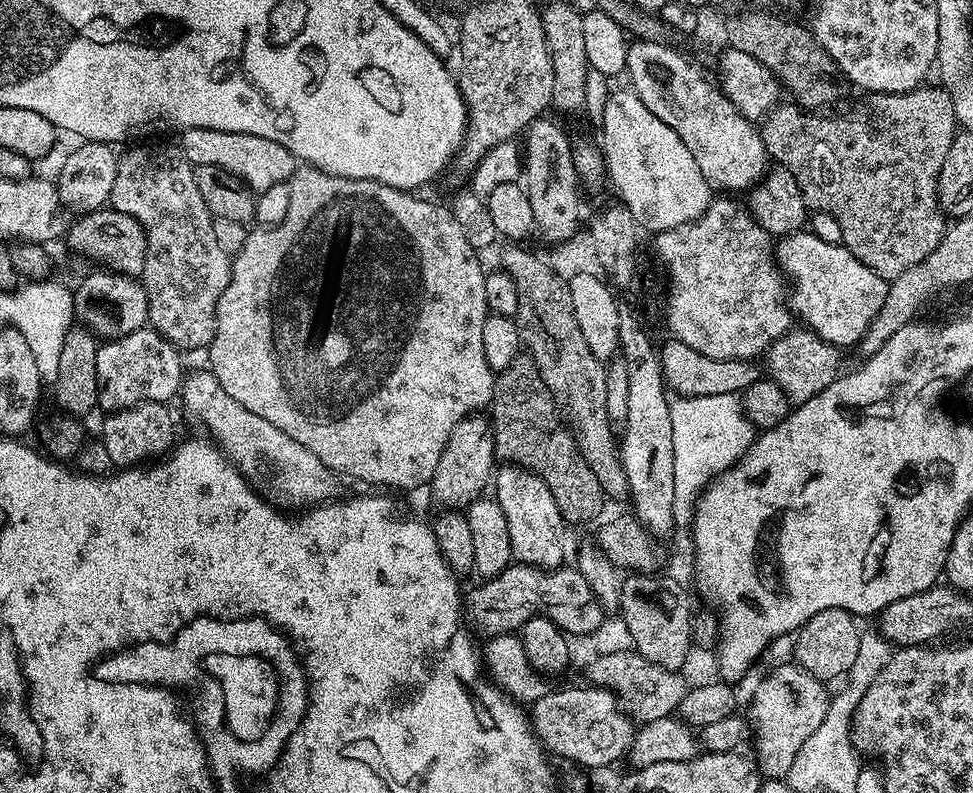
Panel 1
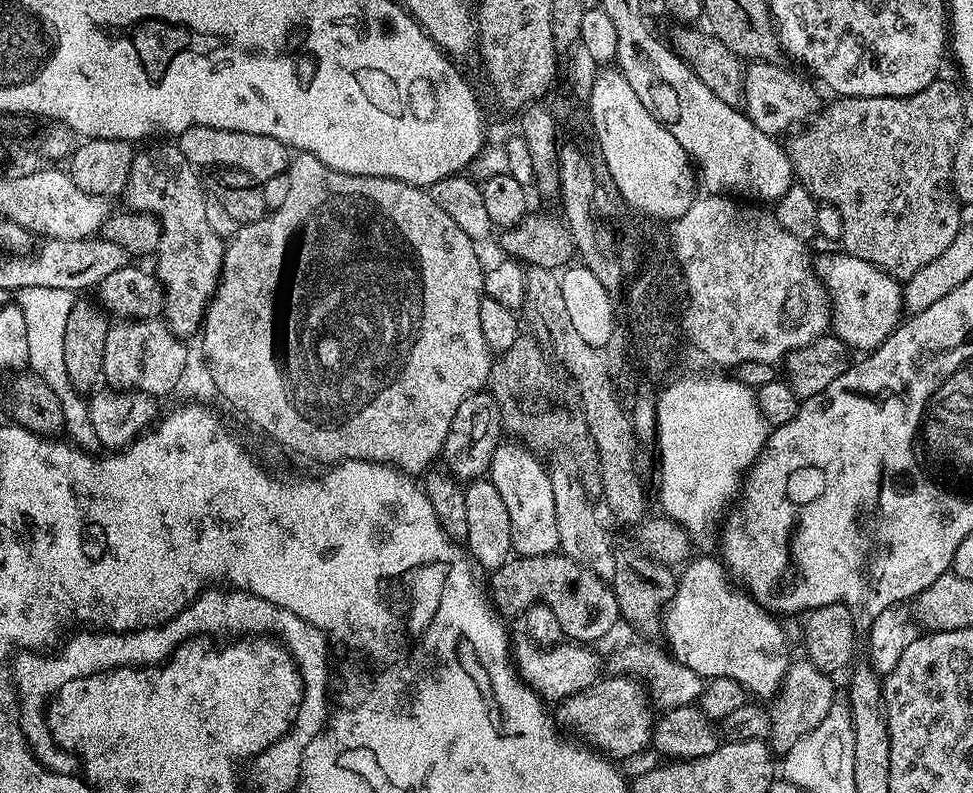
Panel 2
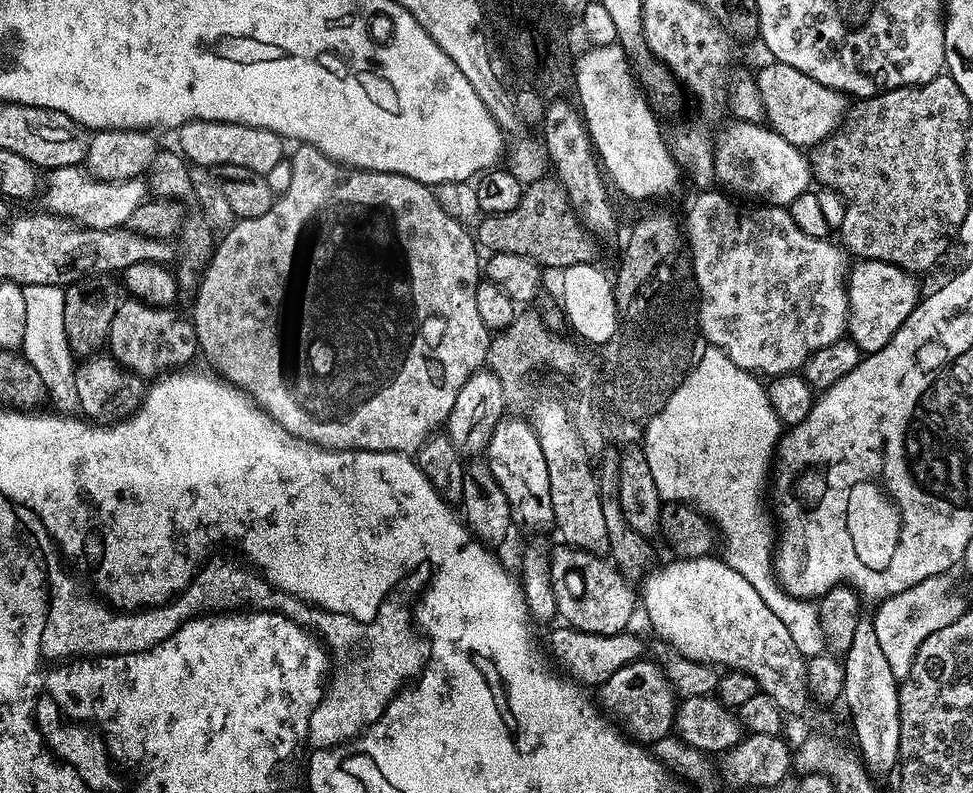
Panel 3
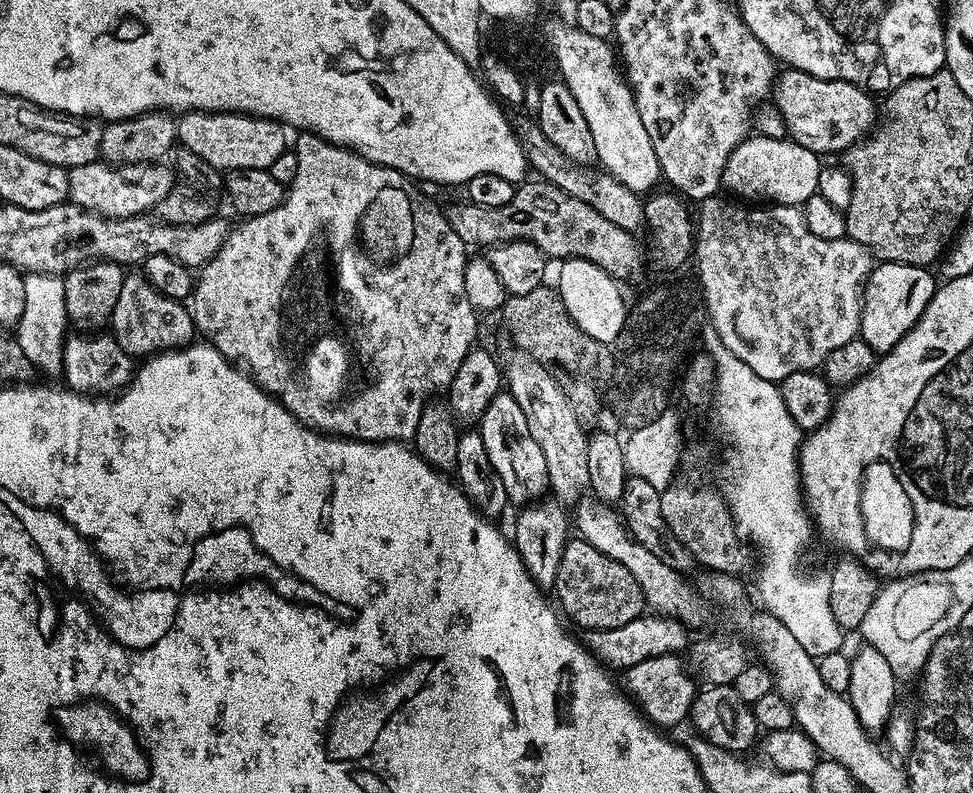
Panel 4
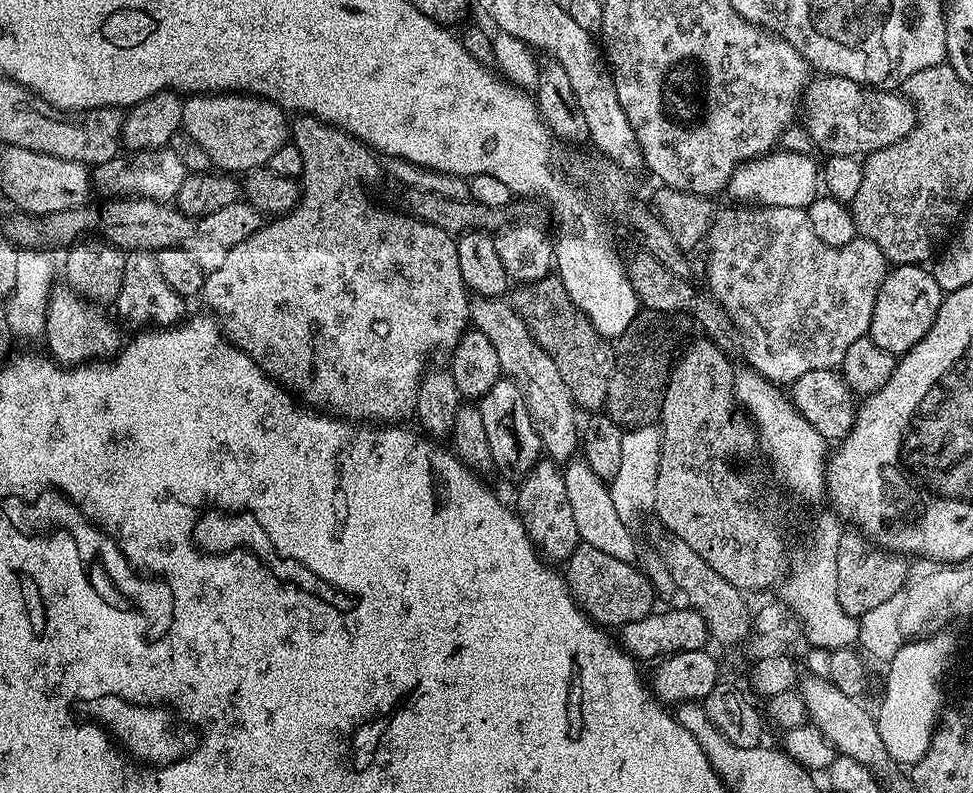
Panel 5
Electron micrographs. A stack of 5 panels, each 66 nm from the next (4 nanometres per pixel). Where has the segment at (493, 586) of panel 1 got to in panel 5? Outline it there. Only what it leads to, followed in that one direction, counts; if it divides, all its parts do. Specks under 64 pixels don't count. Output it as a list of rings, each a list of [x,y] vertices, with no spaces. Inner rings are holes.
[[[582,542],[566,561],[562,575],[568,581],[568,589],[576,599],[576,605],[588,615],[588,619],[616,630],[622,624],[646,618],[657,607],[656,589],[648,581],[647,575],[643,571],[639,572],[636,567],[633,562],[622,562],[622,558],[614,558],[603,550],[594,550],[594,546]]]

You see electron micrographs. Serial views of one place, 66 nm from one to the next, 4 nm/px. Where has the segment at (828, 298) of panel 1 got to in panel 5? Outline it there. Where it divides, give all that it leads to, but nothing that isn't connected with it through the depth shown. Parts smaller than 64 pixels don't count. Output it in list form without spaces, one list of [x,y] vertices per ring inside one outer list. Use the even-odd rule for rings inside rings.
[[[919,264],[895,265],[885,276],[874,302],[868,335],[882,350],[897,358],[914,347],[930,330],[945,293],[940,291],[935,275]]]

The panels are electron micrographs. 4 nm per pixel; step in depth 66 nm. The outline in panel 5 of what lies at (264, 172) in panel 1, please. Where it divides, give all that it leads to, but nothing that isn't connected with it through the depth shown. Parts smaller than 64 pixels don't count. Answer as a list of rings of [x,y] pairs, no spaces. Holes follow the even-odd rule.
[[[239,92],[189,95],[182,106],[180,127],[191,138],[197,140],[217,169],[229,174],[247,174],[254,168],[267,166],[270,158],[274,158],[278,149],[290,140],[290,120],[285,109],[279,108],[272,100],[263,100],[261,96],[250,96]]]

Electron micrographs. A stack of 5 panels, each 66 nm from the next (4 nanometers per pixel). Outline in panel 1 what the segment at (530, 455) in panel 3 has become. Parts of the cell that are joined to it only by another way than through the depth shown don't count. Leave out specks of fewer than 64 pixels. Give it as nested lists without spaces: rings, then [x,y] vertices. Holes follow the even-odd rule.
[[[505,463],[497,467],[494,472],[494,499],[506,514],[506,527],[510,530],[510,546],[513,561],[529,564],[535,568],[558,568],[564,560],[564,528],[566,521],[560,512],[560,504],[554,502],[554,494],[550,494],[550,486],[541,476],[536,475],[530,468],[521,468],[518,464]]]

